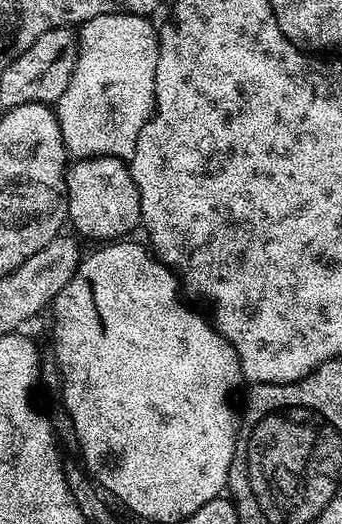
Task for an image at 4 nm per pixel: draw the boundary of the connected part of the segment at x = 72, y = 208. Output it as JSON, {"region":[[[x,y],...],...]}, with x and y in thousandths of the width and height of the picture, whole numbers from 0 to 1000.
{"region":[[[249,300],[222,303],[193,324],[193,374],[199,378],[199,422],[225,437],[237,454],[260,452],[269,464],[336,464],[371,454],[386,435],[412,427],[409,374],[386,340],[383,321],[348,300]]]}

